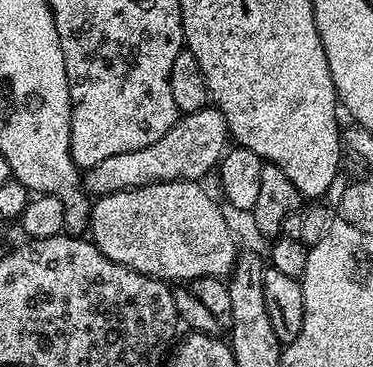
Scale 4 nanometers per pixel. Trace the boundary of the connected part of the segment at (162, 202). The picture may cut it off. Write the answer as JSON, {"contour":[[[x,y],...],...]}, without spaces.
{"contour":[[[175,179],[173,182],[151,183],[148,186],[97,197],[92,202],[90,215],[91,241],[95,242],[98,249],[110,260],[134,272],[159,278],[161,282],[191,284],[194,279],[202,276],[227,279],[236,264],[238,247],[232,239],[232,230],[220,211],[221,203],[216,203],[202,186],[199,181]]]}

